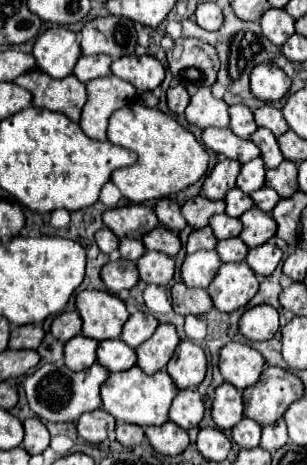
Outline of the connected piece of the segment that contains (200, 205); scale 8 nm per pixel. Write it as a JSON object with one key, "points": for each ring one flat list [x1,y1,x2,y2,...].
{"points":[[195,196,191,200,187,200,181,208,183,212,183,218,187,220,187,224,193,228,193,230,199,230,199,228,205,228,209,218,213,214,219,214,219,212,225,212,225,202,223,200,209,200,205,196]]}

